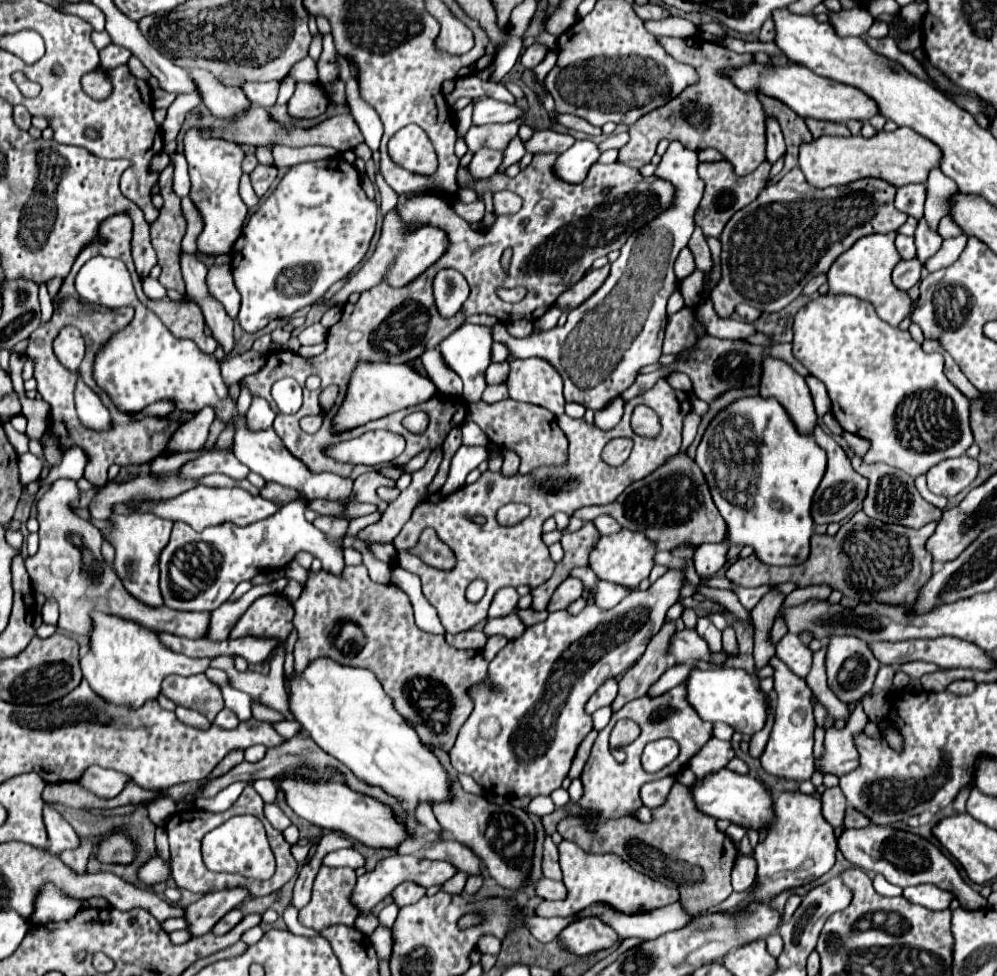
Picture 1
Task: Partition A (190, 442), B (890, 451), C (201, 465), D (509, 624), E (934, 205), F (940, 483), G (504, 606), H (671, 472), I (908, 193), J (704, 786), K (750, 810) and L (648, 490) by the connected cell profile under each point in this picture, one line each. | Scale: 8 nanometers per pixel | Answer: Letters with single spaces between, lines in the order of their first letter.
A
B
C
D
E
F
G
H L
I
J K

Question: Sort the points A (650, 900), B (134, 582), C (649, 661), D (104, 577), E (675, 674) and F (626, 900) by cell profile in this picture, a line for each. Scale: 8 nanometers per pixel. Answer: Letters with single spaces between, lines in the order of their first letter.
A F
B
C
D
E

